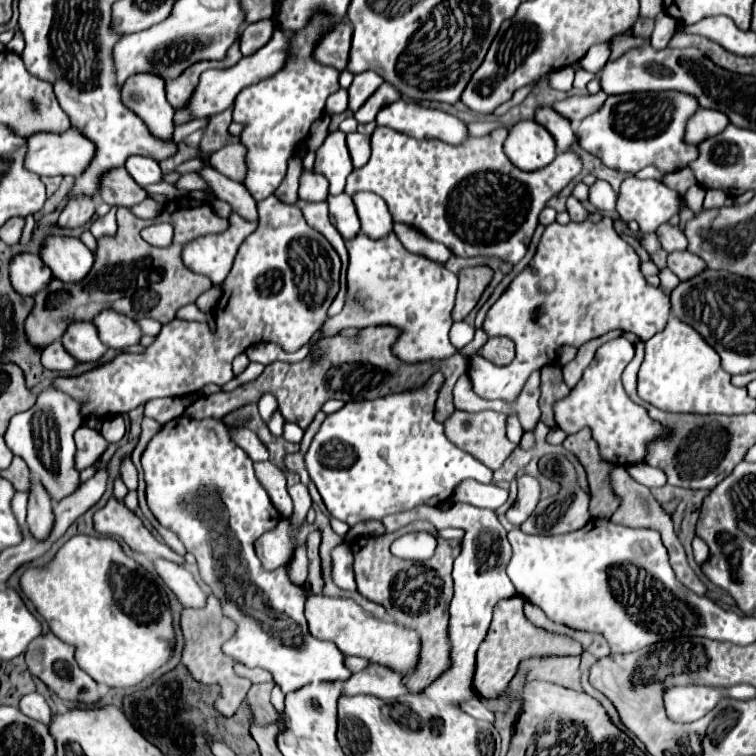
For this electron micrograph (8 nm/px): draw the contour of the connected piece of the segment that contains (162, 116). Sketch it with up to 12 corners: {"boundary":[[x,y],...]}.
{"boundary":[[134,75],[122,99],[162,141],[172,141],[174,107],[164,79]]}

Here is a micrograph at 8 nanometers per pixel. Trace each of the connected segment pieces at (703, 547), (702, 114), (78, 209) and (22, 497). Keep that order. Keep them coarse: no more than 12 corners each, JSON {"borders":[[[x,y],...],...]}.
{"borders":[[[696,537],[692,541],[694,559],[704,565],[710,557],[708,545]],[[698,109],[686,123],[684,143],[700,143],[728,125],[720,111]],[[92,199],[68,201],[56,225],[82,227],[92,219]],[[16,493],[12,509],[24,527],[28,493]]]}

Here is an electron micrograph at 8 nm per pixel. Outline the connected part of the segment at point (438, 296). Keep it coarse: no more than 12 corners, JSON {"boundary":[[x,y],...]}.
{"boundary":[[396,235],[346,243],[328,331],[394,325],[396,355],[452,355],[458,277]]}

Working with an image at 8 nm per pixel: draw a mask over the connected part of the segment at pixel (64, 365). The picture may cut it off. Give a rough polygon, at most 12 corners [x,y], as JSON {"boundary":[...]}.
{"boundary":[[60,341],[42,351],[42,365],[52,371],[72,371],[78,361]]}

